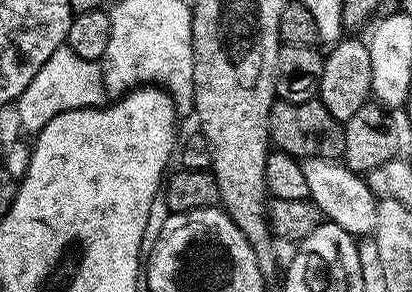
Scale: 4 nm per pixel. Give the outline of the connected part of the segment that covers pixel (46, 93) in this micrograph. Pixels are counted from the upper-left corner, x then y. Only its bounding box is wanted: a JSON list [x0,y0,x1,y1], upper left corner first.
[17,44,108,136]

